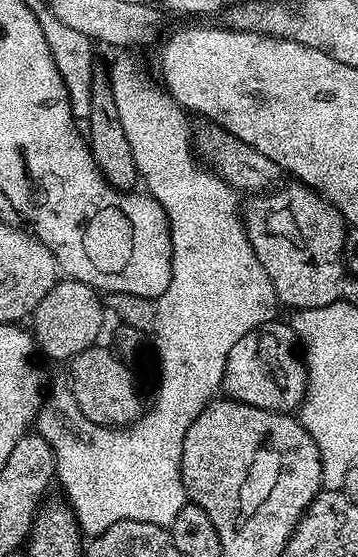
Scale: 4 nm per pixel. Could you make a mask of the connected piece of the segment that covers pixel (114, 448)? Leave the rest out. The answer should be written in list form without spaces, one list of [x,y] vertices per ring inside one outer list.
[[[120,54],[117,56],[120,57],[113,62],[112,70],[110,69],[114,101],[115,105],[118,106],[118,117],[119,121],[122,122],[123,132],[126,133],[127,141],[130,142],[134,166],[139,172],[139,179],[142,184],[144,182],[145,186],[143,185],[143,187],[146,189],[147,195],[155,198],[162,206],[162,210],[166,210],[168,215],[168,225],[172,235],[172,277],[170,278],[170,286],[166,286],[166,290],[154,301],[156,306],[154,339],[156,339],[156,356],[160,359],[160,381],[156,384],[156,401],[153,402],[152,409],[149,412],[147,409],[139,420],[128,425],[127,428],[104,428],[100,424],[90,422],[90,418],[86,418],[86,414],[82,414],[82,410],[78,410],[78,402],[72,397],[71,391],[64,389],[63,392],[62,389],[56,388],[53,392],[51,389],[43,397],[40,411],[36,414],[35,431],[39,432],[42,438],[46,438],[46,442],[50,442],[50,450],[54,450],[54,458],[56,459],[55,479],[58,484],[60,480],[61,486],[64,487],[64,492],[68,495],[66,503],[76,516],[81,533],[88,538],[101,536],[106,530],[110,530],[110,526],[114,526],[114,522],[119,520],[150,522],[159,528],[171,529],[174,518],[178,518],[178,510],[182,510],[182,506],[186,503],[186,493],[182,482],[182,442],[186,442],[186,430],[190,430],[190,422],[194,422],[194,418],[198,418],[198,414],[202,414],[202,410],[212,403],[214,397],[221,391],[220,382],[224,377],[226,358],[230,354],[234,342],[238,342],[238,338],[242,338],[242,334],[250,334],[250,330],[273,323],[275,316],[272,315],[275,314],[276,308],[278,309],[274,286],[270,282],[266,270],[262,270],[262,262],[258,262],[252,249],[252,243],[248,240],[248,232],[244,228],[242,215],[242,200],[239,200],[241,197],[237,190],[232,188],[219,172],[209,170],[203,163],[198,162],[197,153],[194,151],[194,128],[188,125],[187,118],[189,119],[189,117],[186,115],[185,109],[181,108],[155,79],[153,79],[154,81],[147,80],[143,70],[128,57],[131,55]]]

